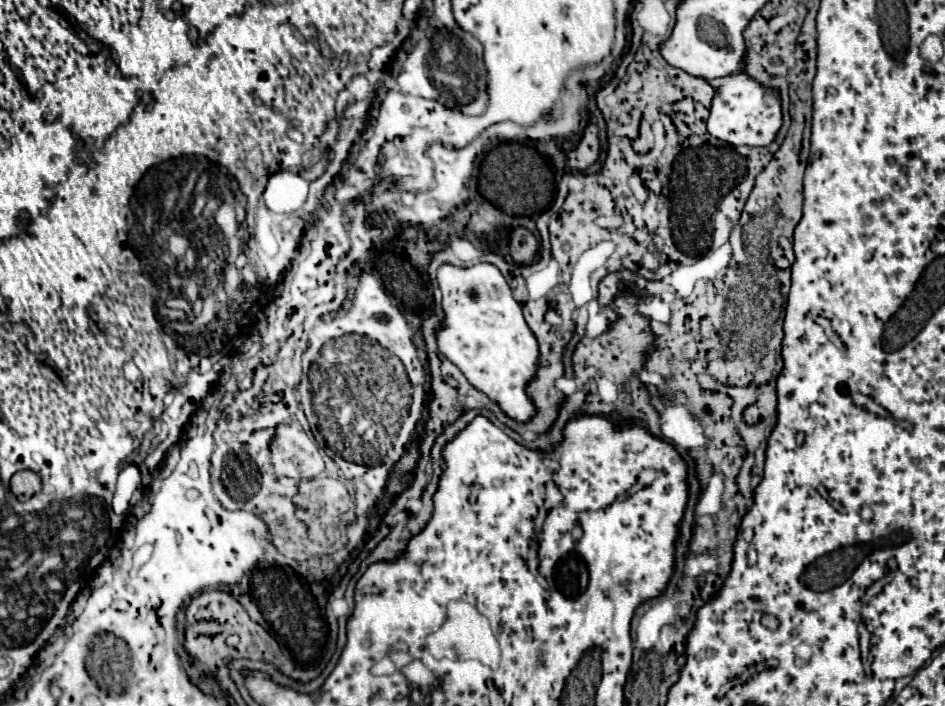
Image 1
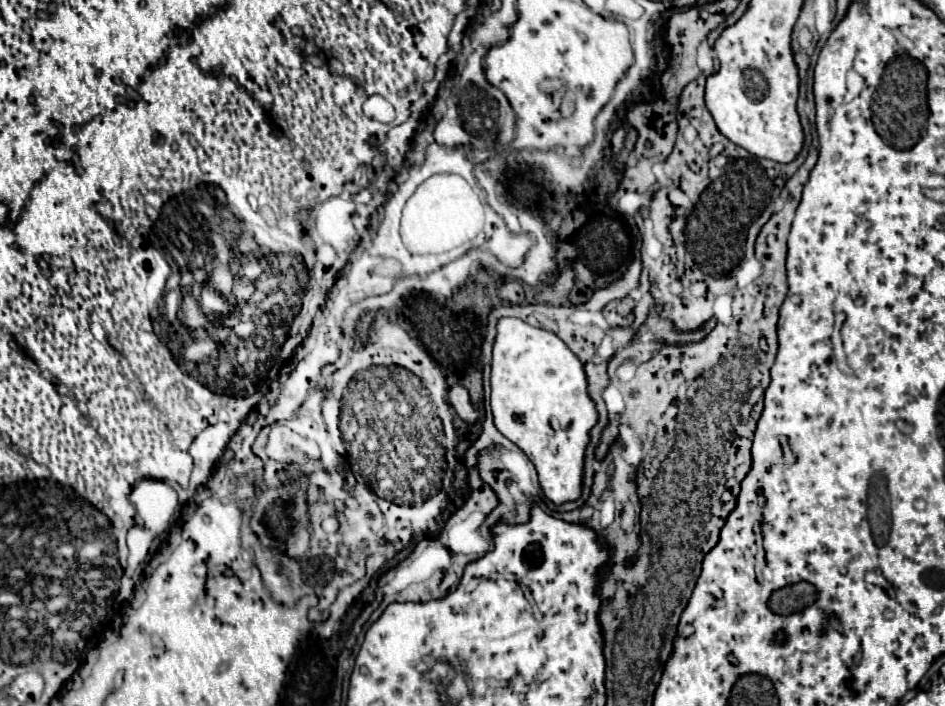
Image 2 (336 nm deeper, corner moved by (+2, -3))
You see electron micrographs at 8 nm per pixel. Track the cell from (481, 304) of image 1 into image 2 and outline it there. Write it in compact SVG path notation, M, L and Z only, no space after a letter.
M503 317L497 321L497 337L491 357L491 413L497 431L523 449L535 463L539 483L547 499L555 505L575 501L581 493L583 453L589 441L589 429L597 423L597 411L587 395L587 379L581 361L555 333L531 327L517 317Z

